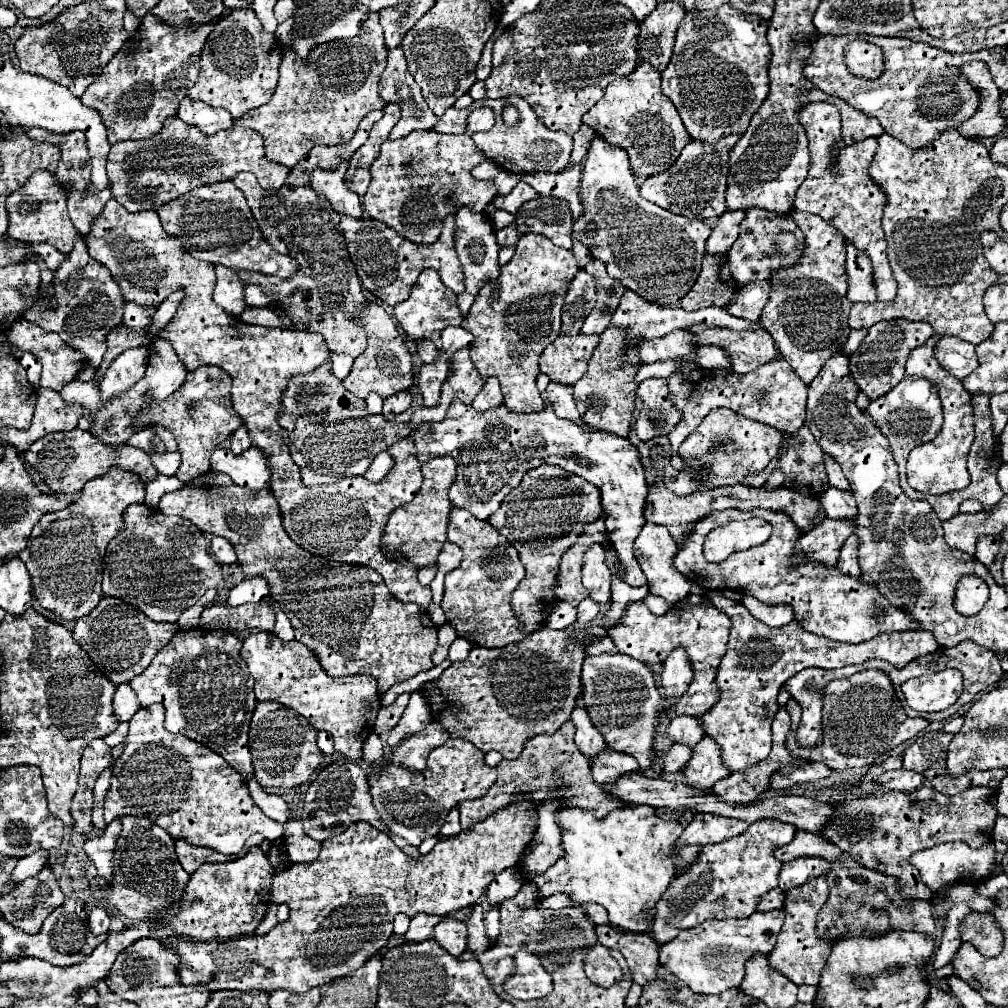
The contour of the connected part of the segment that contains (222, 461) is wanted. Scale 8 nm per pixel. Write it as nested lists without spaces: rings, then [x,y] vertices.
[[[251,446],[241,456],[235,456],[227,448],[217,448],[211,456],[211,468],[213,472],[227,474],[237,486],[247,486],[255,490],[267,488],[271,478],[271,472],[267,468],[267,458],[255,446]]]

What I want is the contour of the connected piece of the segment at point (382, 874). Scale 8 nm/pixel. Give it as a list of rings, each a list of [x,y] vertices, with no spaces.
[[[521,800],[515,806],[511,804],[509,808],[497,810],[495,816],[475,824],[473,830],[465,830],[453,838],[441,838],[429,854],[415,860],[403,854],[385,832],[375,830],[367,822],[351,824],[343,834],[335,834],[333,838],[325,840],[321,854],[313,862],[293,864],[291,870],[277,872],[273,876],[271,896],[277,904],[287,904],[291,916],[277,924],[271,932],[263,936],[241,936],[229,942],[171,940],[165,946],[167,950],[179,954],[177,974],[183,986],[209,982],[215,986],[219,982],[229,982],[229,990],[287,990],[291,994],[303,994],[309,988],[329,984],[331,980],[361,968],[373,954],[387,946],[397,914],[405,914],[409,918],[421,912],[447,916],[449,912],[477,904],[479,896],[491,884],[495,874],[519,862],[525,846],[535,834],[537,820],[539,818],[533,812],[533,804]]]

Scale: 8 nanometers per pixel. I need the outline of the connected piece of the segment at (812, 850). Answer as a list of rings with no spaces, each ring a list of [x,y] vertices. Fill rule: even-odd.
[[[797,830],[793,840],[785,846],[779,846],[775,850],[775,854],[777,854],[777,860],[789,862],[789,860],[801,858],[801,856],[819,856],[819,858],[825,858],[825,860],[837,860],[837,858],[841,858],[843,852],[841,852],[841,848],[831,846],[819,834]]]

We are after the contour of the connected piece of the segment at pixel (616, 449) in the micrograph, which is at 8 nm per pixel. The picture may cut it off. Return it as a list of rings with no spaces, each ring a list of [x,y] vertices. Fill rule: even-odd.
[[[453,400],[447,410],[447,416],[441,424],[435,424],[435,422],[421,424],[417,430],[413,430],[413,434],[409,438],[413,438],[413,442],[415,442],[417,456],[447,456],[449,454],[457,462],[457,482],[449,490],[449,500],[455,506],[469,510],[477,520],[487,520],[501,506],[501,502],[509,494],[509,490],[521,482],[521,478],[527,474],[527,470],[535,468],[543,462],[557,464],[563,470],[573,472],[573,474],[585,478],[587,482],[595,484],[601,490],[603,508],[607,510],[605,524],[607,524],[609,540],[615,546],[621,564],[625,566],[625,582],[629,586],[645,586],[645,574],[641,572],[641,568],[637,566],[637,560],[633,556],[633,542],[635,542],[637,534],[641,532],[641,526],[645,526],[643,510],[645,510],[645,496],[649,492],[649,486],[647,486],[645,474],[643,474],[643,466],[637,456],[637,448],[627,438],[619,438],[615,434],[599,432],[593,428],[583,430],[575,422],[555,416],[549,402],[545,406],[547,408],[539,414],[515,414],[515,412],[509,412],[503,404],[499,408],[493,408],[487,412],[477,412],[469,404]]]

